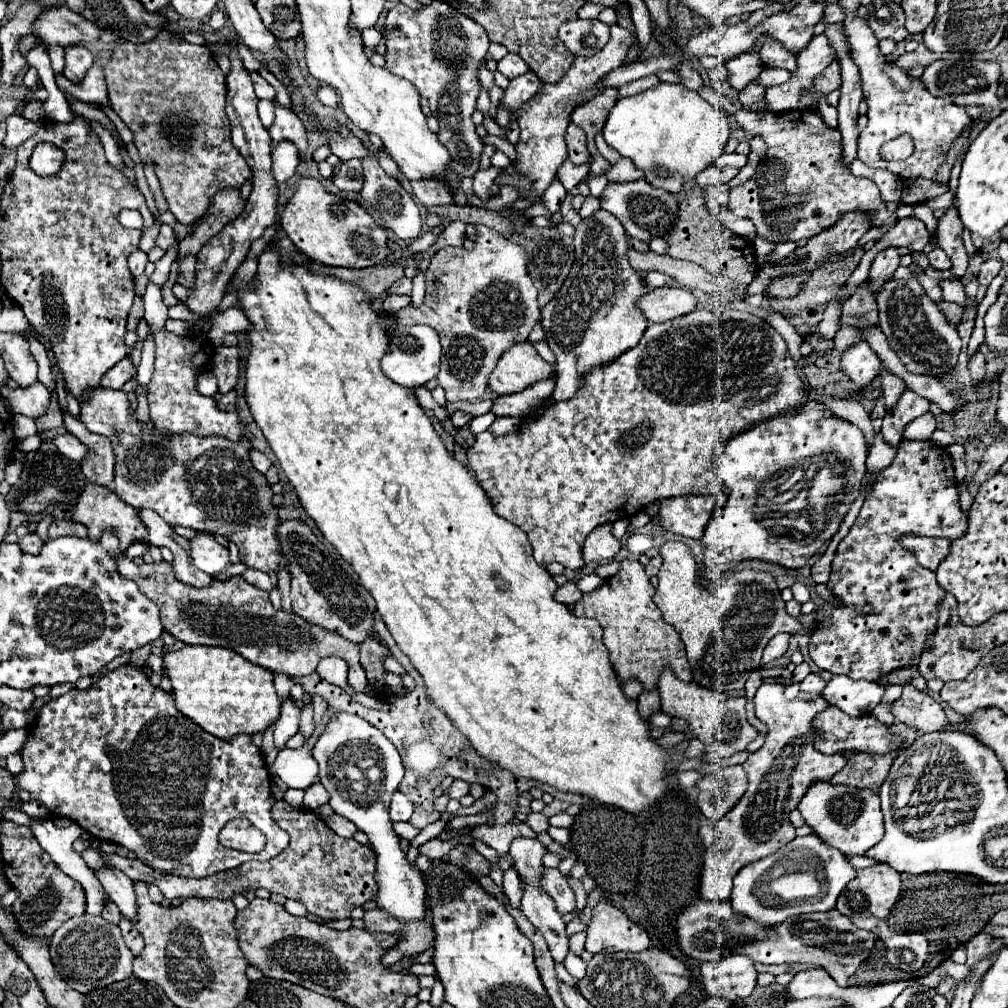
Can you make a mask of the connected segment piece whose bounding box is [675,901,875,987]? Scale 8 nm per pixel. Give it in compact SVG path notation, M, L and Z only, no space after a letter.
M697 901L691 903L675 919L677 943L683 955L699 961L715 961L727 955L747 955L759 963L813 963L823 967L841 987L847 987L847 979L869 957L875 937L871 931L855 927L837 909L827 913L809 913L791 917L779 927L765 929L759 923L733 915L729 901Z

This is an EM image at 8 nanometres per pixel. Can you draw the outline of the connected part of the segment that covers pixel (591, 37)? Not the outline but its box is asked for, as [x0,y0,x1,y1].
[559,19,609,55]

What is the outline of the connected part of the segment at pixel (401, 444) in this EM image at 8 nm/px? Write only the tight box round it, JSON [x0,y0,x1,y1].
[227,243,669,813]

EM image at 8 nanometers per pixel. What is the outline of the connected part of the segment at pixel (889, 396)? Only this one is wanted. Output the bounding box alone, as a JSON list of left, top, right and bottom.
[879,367,905,411]

